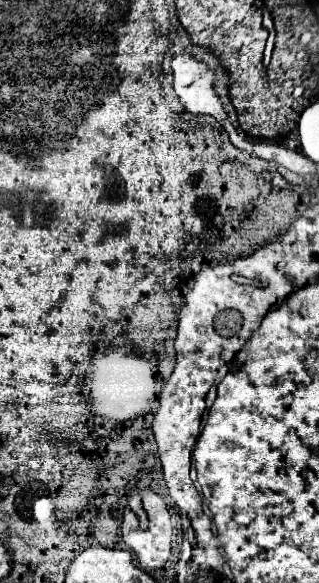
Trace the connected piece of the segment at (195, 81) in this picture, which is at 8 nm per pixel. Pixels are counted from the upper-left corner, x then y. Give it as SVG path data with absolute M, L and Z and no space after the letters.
M182 54L182 56L176 56L170 66L172 66L172 74L174 74L174 92L178 94L182 106L186 108L186 112L190 112L190 114L194 114L194 116L212 116L212 118L216 118L216 120L224 126L224 130L226 130L228 136L230 136L230 142L232 142L236 148L248 150L248 152L252 152L252 154L260 152L260 146L256 146L256 140L252 140L252 138L248 138L248 136L240 136L240 132L228 122L228 116L226 116L224 108L222 108L222 102L220 102L220 98L216 96L216 92L214 92L214 88L212 88L214 72L210 72L204 62L198 62L194 56Z

